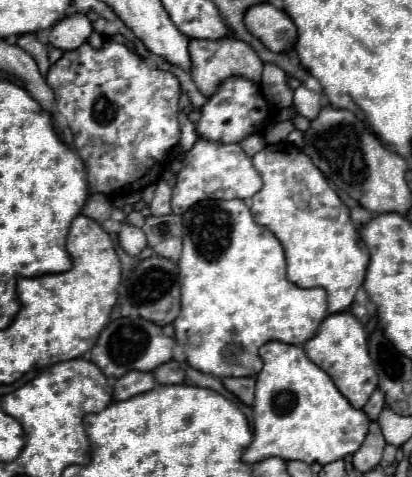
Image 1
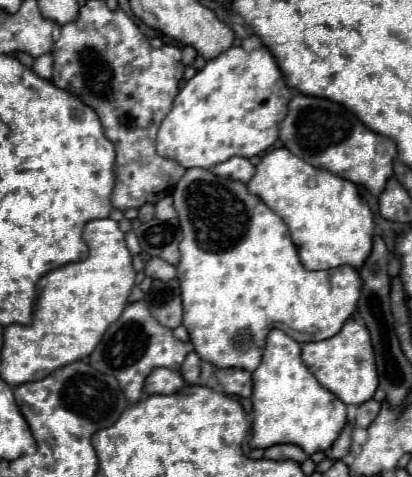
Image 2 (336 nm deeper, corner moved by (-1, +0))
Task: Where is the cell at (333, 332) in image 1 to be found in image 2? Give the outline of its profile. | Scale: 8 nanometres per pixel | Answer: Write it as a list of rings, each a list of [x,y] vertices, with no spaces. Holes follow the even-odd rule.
[[[348,320],[342,330],[322,342],[304,342],[302,344],[302,360],[314,378],[332,394],[336,394],[344,404],[362,404],[370,400],[378,388],[378,372],[374,364],[372,342],[368,336],[368,328],[358,324],[356,320]]]

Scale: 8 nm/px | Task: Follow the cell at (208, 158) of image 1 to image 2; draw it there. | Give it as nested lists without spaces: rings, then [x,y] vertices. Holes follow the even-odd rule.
[[[234,156],[234,158],[230,158],[230,160],[222,162],[222,164],[216,164],[212,168],[212,172],[216,172],[216,176],[240,180],[240,182],[248,182],[254,176],[254,166],[250,164],[248,158]]]

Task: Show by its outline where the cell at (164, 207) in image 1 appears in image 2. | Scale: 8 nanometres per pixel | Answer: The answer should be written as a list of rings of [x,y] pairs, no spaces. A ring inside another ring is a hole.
[[[166,196],[166,198],[162,198],[158,204],[156,204],[156,218],[158,220],[170,220],[170,218],[174,218],[176,216],[176,210],[174,210],[174,206],[172,206],[172,198],[170,196]]]

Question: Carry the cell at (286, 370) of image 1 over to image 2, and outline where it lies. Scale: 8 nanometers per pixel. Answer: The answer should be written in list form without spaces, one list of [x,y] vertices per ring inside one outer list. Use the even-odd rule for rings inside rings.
[[[270,330],[260,366],[252,372],[252,448],[270,448],[272,444],[296,444],[308,456],[326,450],[338,438],[346,424],[346,404],[318,384],[300,358],[300,344],[282,330]]]

